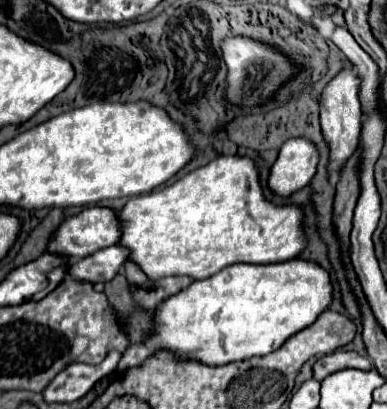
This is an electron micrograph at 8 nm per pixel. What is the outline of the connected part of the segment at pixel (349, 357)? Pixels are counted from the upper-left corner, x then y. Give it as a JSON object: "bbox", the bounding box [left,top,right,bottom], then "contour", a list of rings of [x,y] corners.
{"bbox":[312,351,370,381],"contour":[[[334,351],[334,353],[330,353],[330,355],[320,357],[320,359],[314,363],[312,373],[314,373],[314,379],[316,379],[316,381],[322,381],[322,379],[326,379],[326,377],[332,375],[332,373],[342,371],[342,369],[350,369],[350,367],[368,371],[368,369],[370,369],[370,363],[368,363],[364,357],[360,357],[358,353],[354,353],[354,351]]]}

